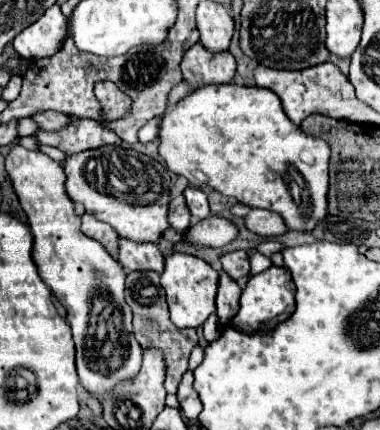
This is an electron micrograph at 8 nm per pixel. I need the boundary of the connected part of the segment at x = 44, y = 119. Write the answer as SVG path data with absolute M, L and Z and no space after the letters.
M40 112L40 114L32 114L30 118L36 120L42 130L60 130L70 116L64 116L58 112Z

